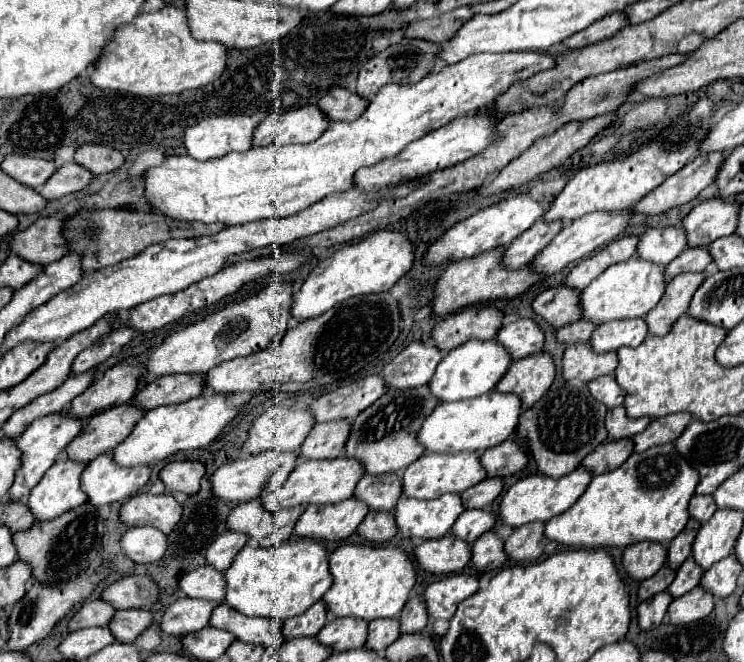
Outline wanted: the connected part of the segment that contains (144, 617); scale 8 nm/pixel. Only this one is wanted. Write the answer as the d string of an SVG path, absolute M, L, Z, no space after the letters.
M118 610L108 626L118 642L134 642L152 620L154 616L150 610Z

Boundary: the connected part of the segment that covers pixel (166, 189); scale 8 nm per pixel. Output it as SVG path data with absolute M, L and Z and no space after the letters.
M510 52L510 54L472 54L456 64L444 66L440 72L426 74L416 84L388 84L374 96L366 112L356 122L332 122L326 132L310 144L292 144L292 146L266 146L250 148L246 152L230 152L216 160L198 162L188 154L166 156L160 166L150 166L142 174L144 198L160 214L174 218L178 222L222 222L224 226L246 224L264 218L284 218L298 214L300 210L312 206L334 192L346 192L352 186L352 176L358 168L376 164L384 158L398 156L410 142L422 138L430 130L444 126L452 118L470 116L488 102L492 102L502 90L506 90L516 80L524 80L536 72L548 70L554 66L554 58L542 52Z

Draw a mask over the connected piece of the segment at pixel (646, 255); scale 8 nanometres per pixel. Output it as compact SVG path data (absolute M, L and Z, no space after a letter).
M682 226L648 228L640 236L638 256L644 258L644 260L652 260L656 264L668 264L686 246L688 246L688 242L686 242L686 230L682 230Z

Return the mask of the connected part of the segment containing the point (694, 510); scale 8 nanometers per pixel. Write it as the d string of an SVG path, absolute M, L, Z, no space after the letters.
M712 494L710 496L692 496L690 500L690 516L696 518L698 522L708 522L708 518L716 512L716 506L714 506L714 498Z

